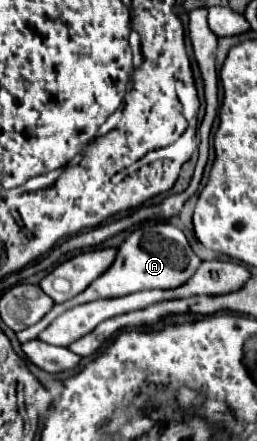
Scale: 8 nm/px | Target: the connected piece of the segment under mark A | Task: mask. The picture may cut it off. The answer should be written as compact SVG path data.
M150 222L144 224L136 230L132 230L124 242L118 246L118 254L116 260L110 264L110 268L100 274L84 292L80 292L78 296L62 302L62 304L54 304L52 310L34 326L24 328L22 332L16 334L16 338L20 342L26 340L34 340L38 338L38 334L62 312L84 304L84 302L92 302L92 300L100 300L100 298L118 298L124 294L132 294L138 290L150 290L150 288L174 288L180 286L184 282L188 282L188 278L194 274L194 270L200 266L200 258L194 254L194 250L190 248L184 232L176 226L172 226L170 222Z

